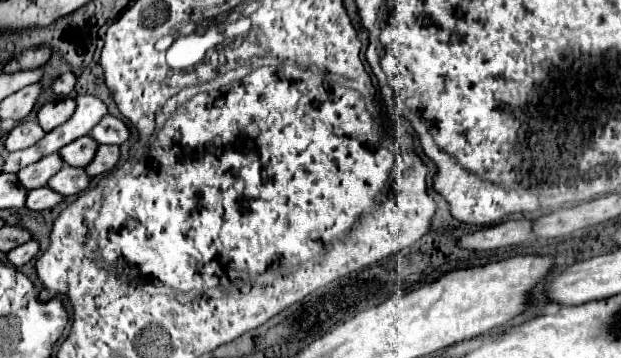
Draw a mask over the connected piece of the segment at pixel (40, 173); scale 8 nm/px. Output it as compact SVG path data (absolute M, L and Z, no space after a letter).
M53 153L53 155L47 155L45 159L25 167L19 171L19 179L21 179L21 185L27 187L27 189L37 189L37 187L45 187L47 181L65 165L65 161L61 159L59 153Z

